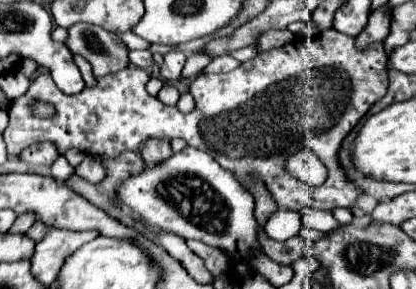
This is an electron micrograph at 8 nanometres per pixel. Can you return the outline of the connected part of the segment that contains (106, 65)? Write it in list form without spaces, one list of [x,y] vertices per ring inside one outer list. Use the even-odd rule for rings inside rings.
[[[75,23],[75,27],[69,29],[69,39],[65,45],[71,53],[83,55],[91,63],[93,75],[97,77],[111,71],[121,71],[129,65],[129,49],[115,33],[105,31],[99,25]]]

